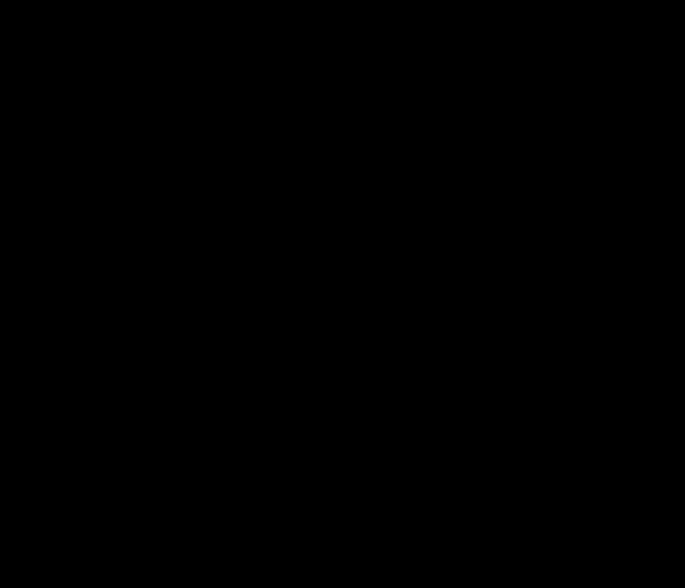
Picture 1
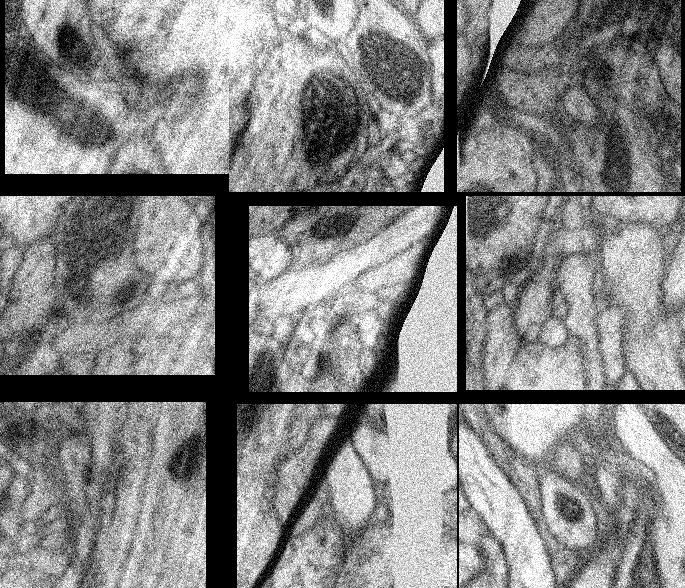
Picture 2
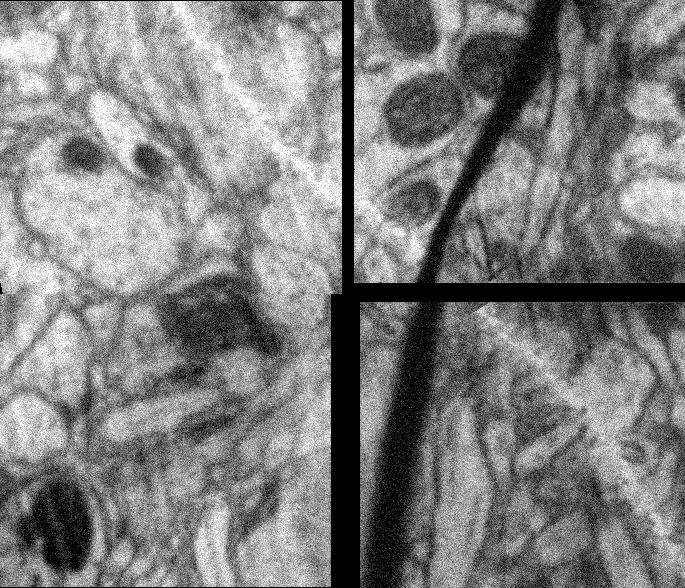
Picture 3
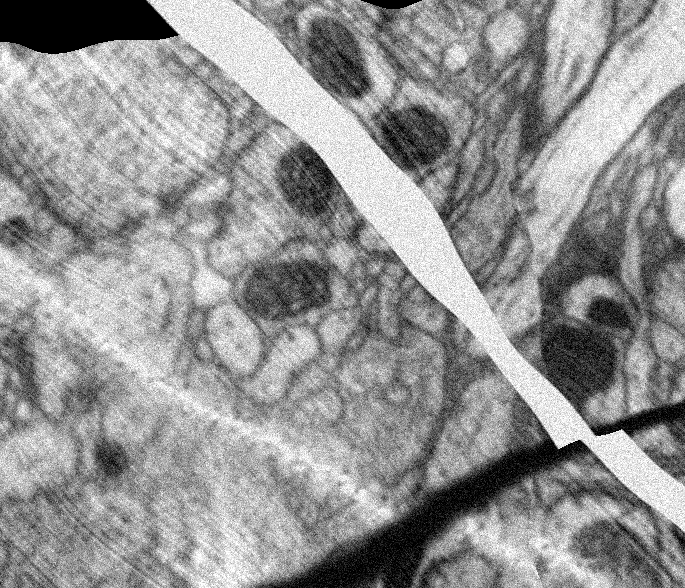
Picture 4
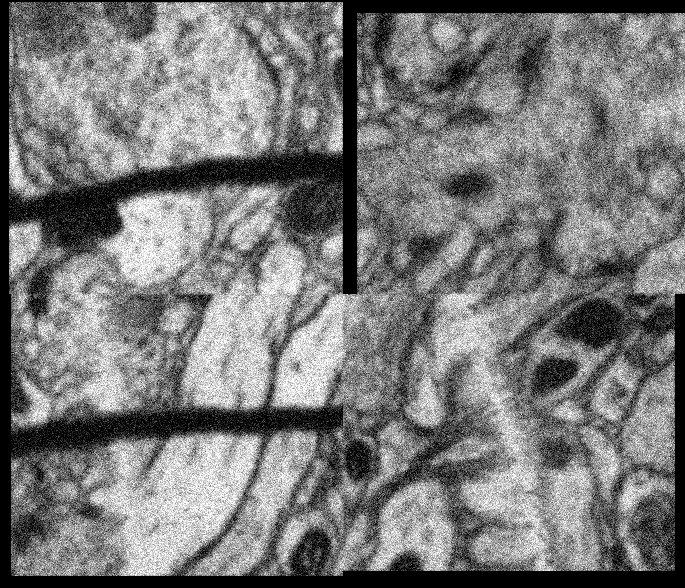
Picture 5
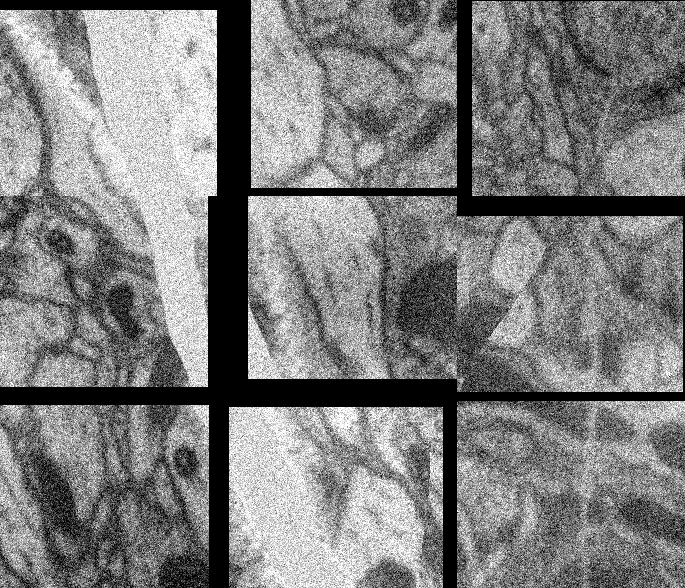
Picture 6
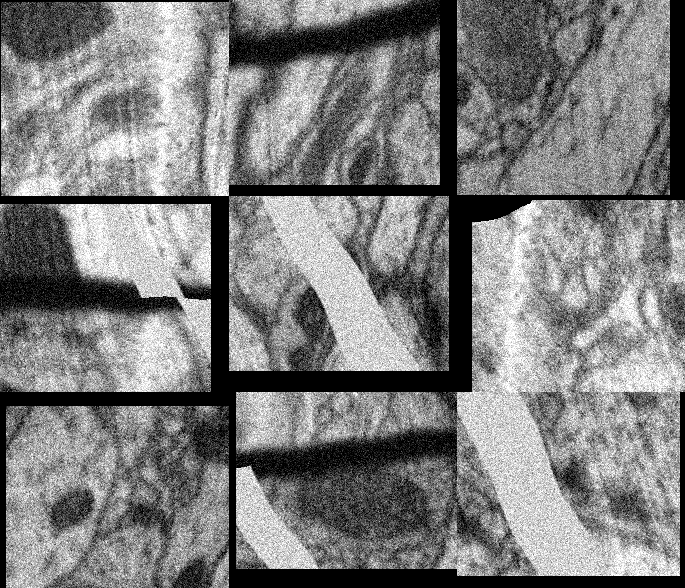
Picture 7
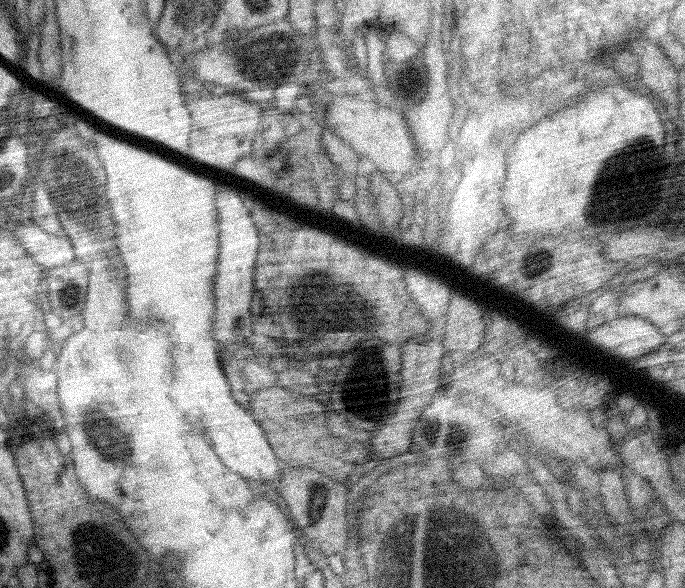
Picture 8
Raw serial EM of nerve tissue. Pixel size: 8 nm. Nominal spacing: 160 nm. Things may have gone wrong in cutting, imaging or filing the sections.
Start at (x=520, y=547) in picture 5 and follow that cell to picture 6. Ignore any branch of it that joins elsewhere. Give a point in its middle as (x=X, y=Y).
(x=166, y=501)

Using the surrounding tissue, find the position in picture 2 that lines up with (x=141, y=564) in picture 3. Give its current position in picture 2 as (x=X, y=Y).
(x=5, y=531)

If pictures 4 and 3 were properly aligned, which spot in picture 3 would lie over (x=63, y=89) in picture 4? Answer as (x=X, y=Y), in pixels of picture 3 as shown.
(x=140, y=44)

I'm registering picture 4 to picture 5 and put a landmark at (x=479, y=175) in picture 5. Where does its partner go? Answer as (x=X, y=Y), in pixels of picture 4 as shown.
(x=105, y=543)

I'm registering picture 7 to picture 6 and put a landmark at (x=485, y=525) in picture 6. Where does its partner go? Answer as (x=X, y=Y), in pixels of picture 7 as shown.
(x=268, y=308)

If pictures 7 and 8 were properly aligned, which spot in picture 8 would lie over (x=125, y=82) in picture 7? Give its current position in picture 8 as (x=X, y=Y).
(x=489, y=431)

